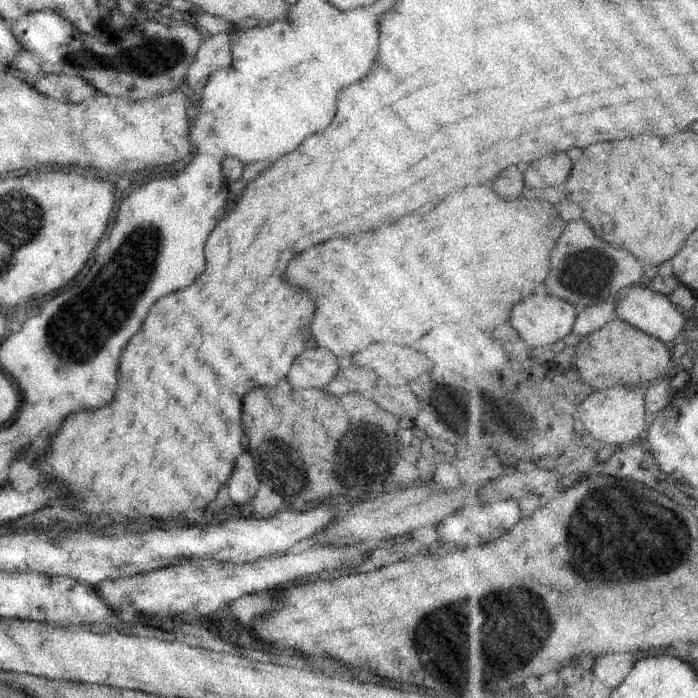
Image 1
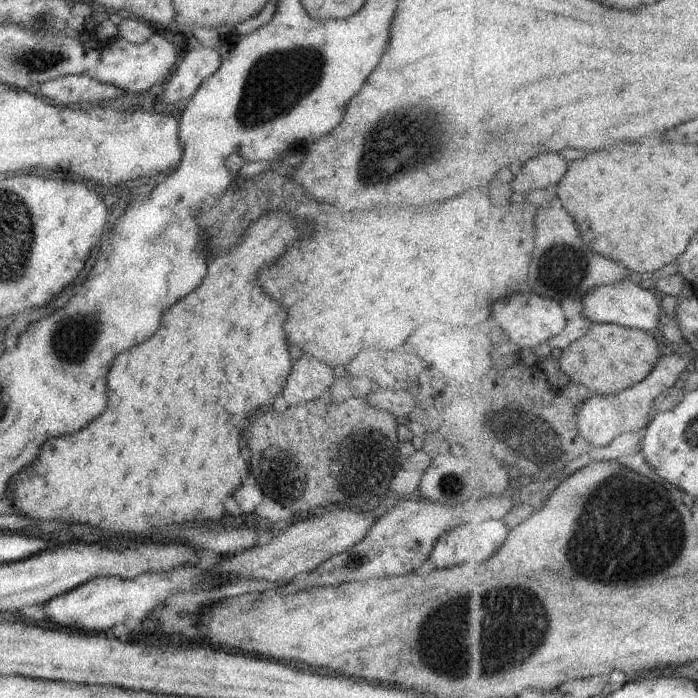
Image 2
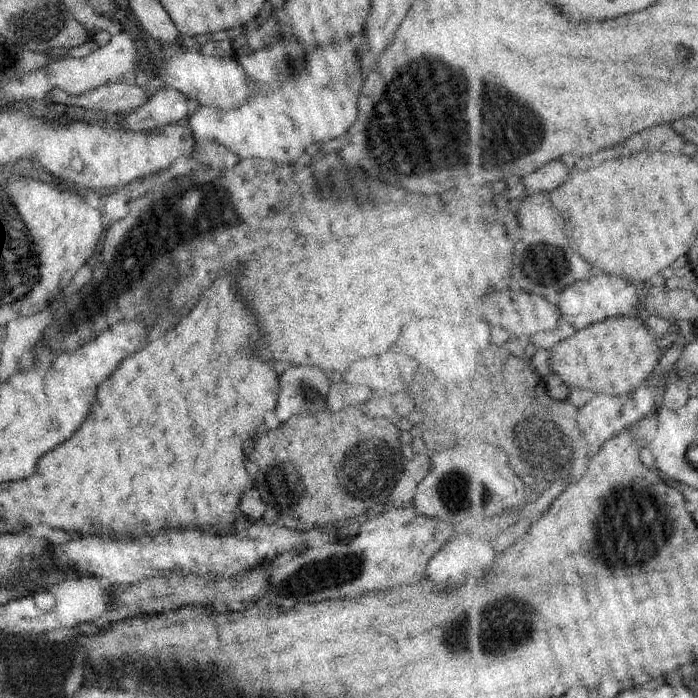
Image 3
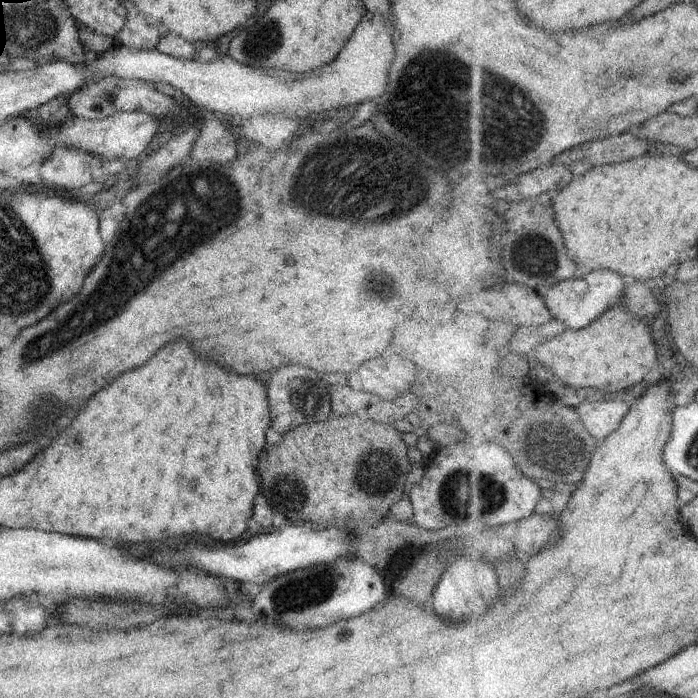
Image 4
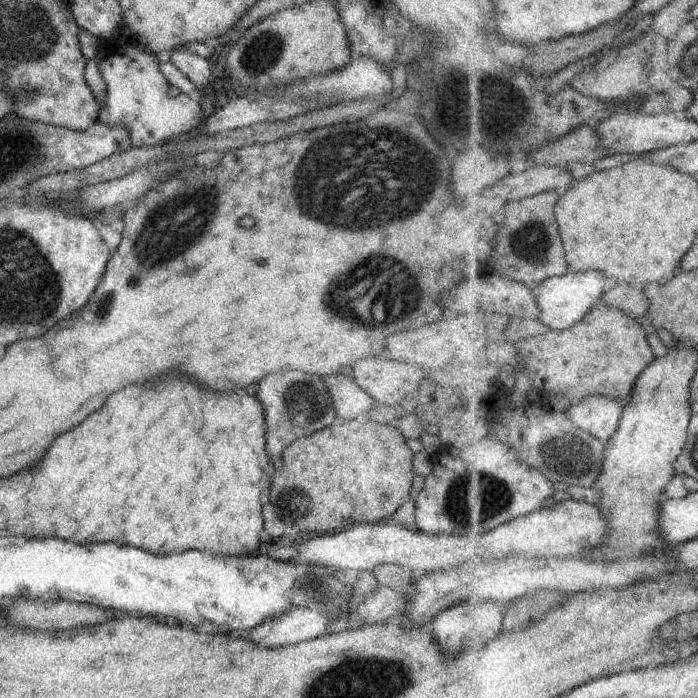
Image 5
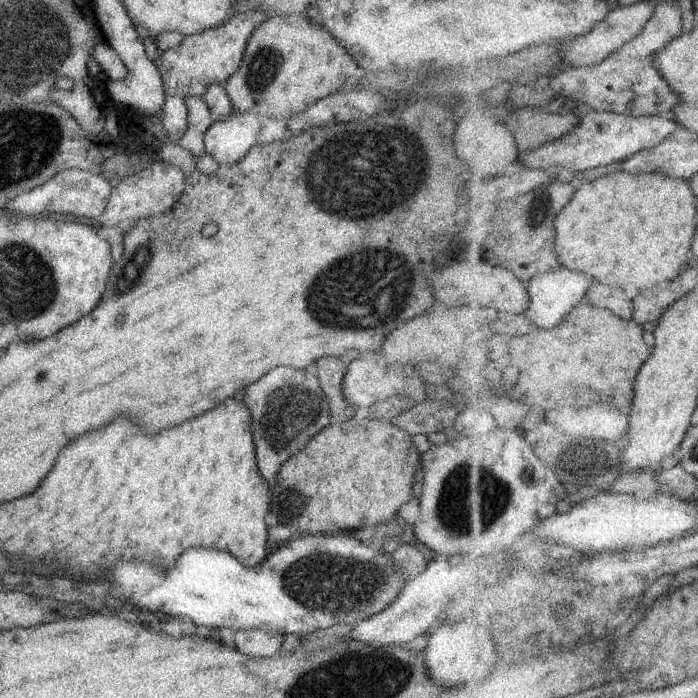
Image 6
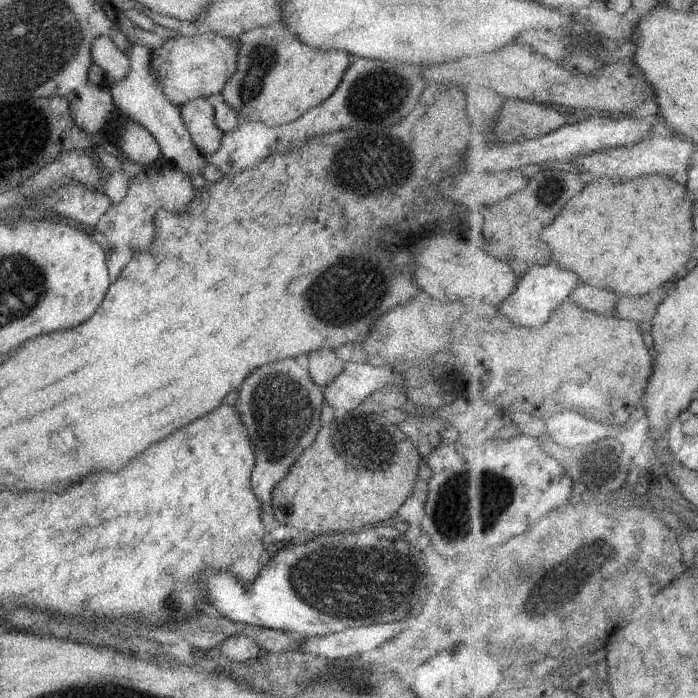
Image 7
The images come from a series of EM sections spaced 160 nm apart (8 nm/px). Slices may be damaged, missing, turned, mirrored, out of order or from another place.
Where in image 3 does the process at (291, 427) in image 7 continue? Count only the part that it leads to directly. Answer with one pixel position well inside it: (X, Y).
(302, 389)

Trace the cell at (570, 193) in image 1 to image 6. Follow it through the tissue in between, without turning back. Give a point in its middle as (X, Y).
(622, 227)

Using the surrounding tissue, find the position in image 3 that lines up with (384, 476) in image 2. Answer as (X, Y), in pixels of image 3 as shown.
(384, 476)

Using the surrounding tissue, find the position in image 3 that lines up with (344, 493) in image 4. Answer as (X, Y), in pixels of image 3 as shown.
(344, 493)

